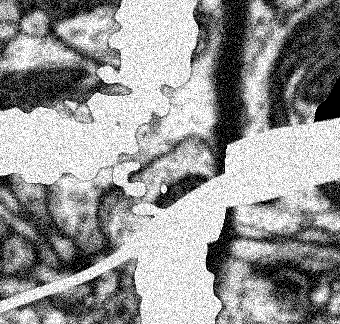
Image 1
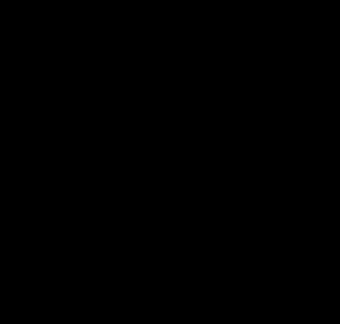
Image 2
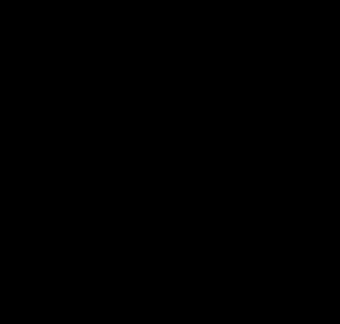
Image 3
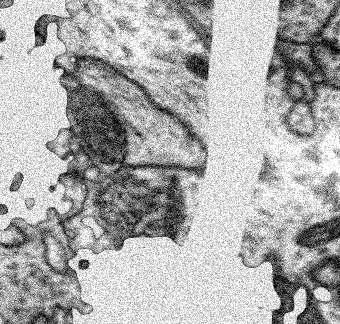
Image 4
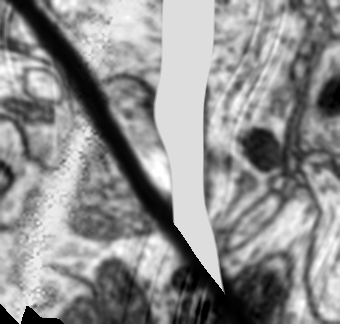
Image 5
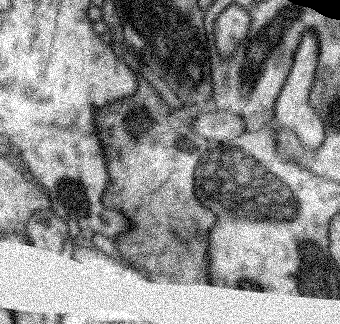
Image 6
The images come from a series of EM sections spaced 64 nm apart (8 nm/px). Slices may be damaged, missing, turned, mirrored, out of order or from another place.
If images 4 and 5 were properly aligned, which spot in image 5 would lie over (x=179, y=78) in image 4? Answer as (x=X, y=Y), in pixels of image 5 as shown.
(x=233, y=145)

